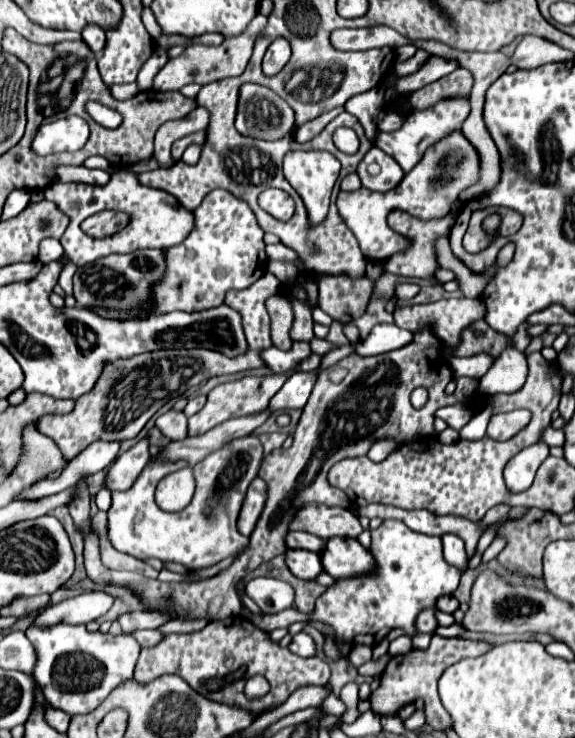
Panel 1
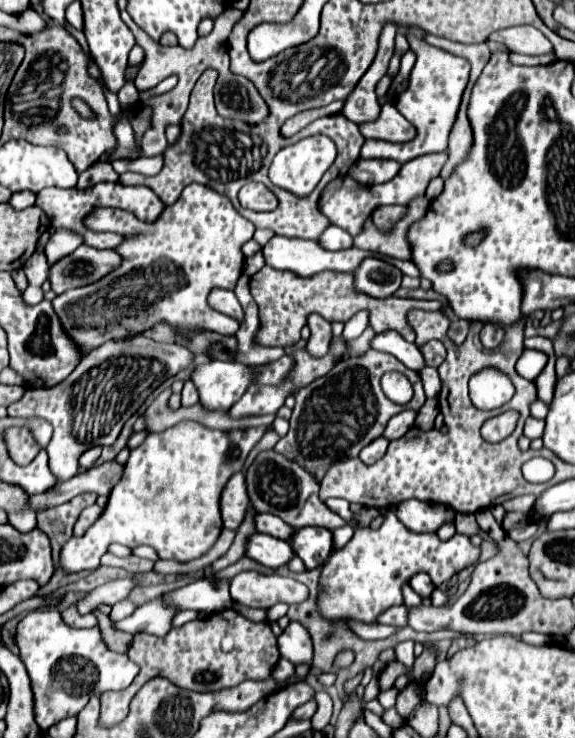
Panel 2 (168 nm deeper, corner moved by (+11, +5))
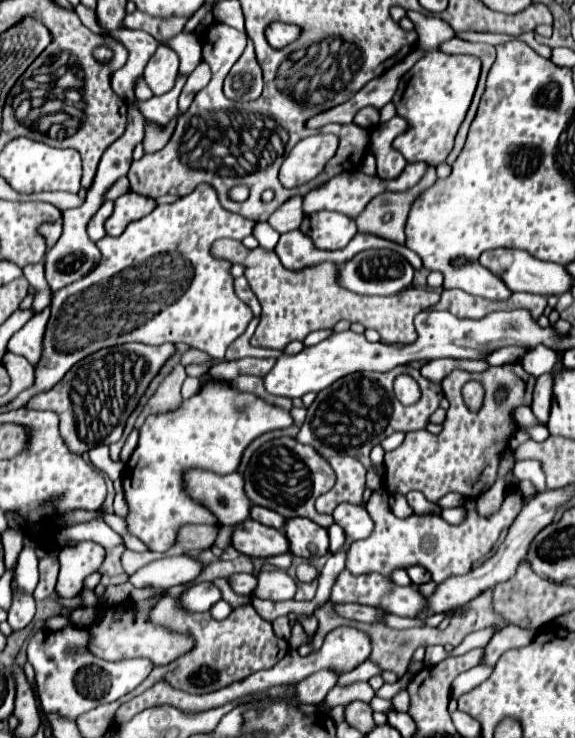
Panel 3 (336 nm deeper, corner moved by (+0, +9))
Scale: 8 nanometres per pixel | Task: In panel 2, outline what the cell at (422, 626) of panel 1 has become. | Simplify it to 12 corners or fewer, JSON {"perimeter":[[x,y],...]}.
{"perimeter":[[405,604],[389,608],[377,622],[403,628],[409,608]]}

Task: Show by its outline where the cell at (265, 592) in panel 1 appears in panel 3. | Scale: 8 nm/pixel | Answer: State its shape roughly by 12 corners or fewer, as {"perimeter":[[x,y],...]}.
{"perimeter":[[284,570],[258,572],[254,596],[294,598],[296,582]]}

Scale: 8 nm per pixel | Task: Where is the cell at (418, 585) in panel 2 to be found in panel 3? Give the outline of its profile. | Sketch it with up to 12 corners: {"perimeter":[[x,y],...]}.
{"perimeter":[[410,566],[408,576],[412,584],[430,582],[428,570]]}

